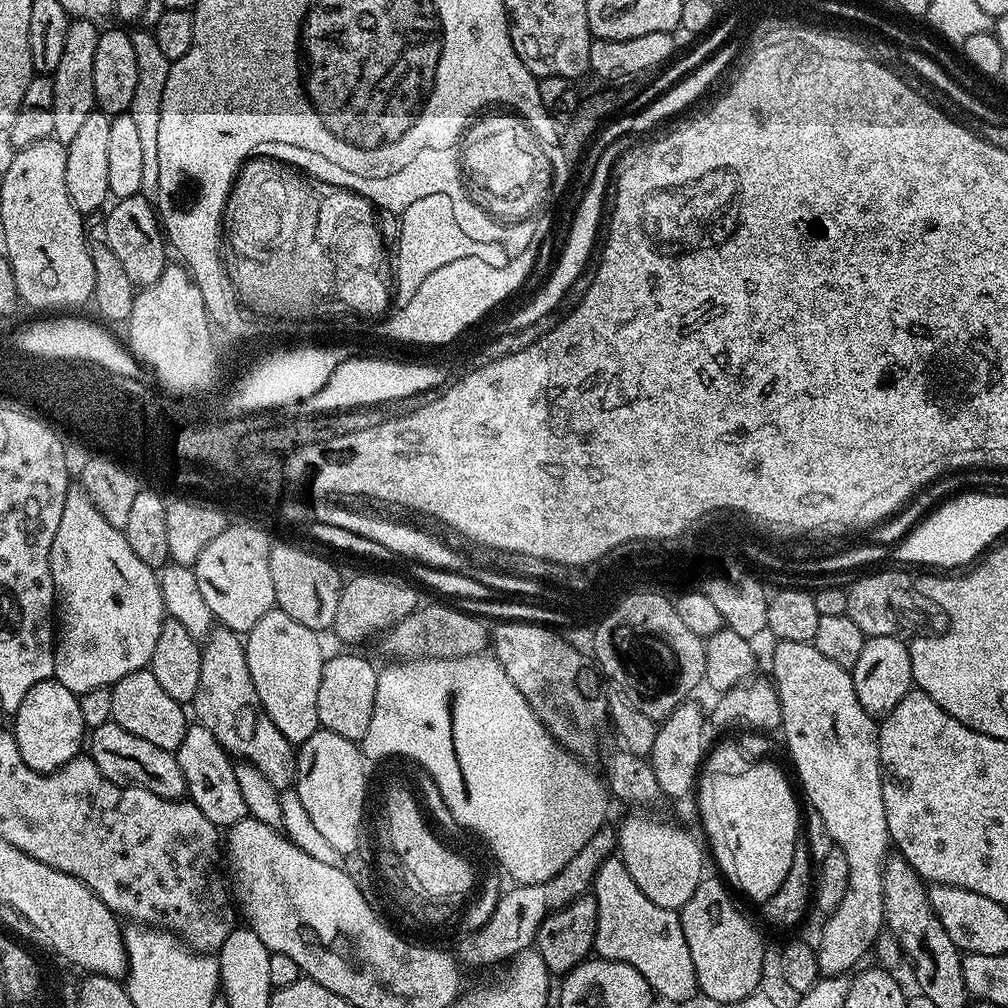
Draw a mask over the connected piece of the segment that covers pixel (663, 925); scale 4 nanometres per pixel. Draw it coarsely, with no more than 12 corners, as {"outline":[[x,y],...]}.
{"outline":[[616,854],[590,892],[594,952],[659,999],[697,995],[679,911],[650,902]]}

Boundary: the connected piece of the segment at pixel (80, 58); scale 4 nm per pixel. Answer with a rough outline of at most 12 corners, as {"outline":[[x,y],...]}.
{"outline":[[73,19],[56,71],[54,130],[65,146],[96,108],[101,29]]}

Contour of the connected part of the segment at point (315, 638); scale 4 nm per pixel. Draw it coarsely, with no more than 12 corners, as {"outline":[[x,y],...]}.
{"outline":[[277,608],[245,639],[260,705],[294,746],[319,728],[319,633]]}

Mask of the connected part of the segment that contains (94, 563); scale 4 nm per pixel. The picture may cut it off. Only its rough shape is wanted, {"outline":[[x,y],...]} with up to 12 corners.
{"outline":[[69,487],[50,546],[54,678],[151,665],[157,573]]}

